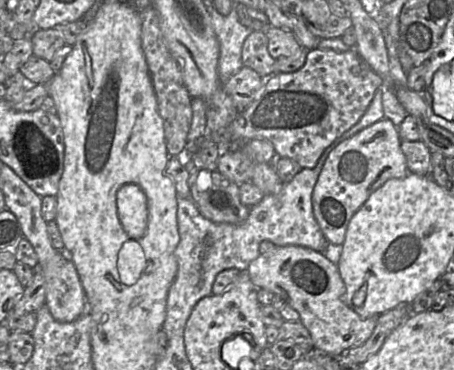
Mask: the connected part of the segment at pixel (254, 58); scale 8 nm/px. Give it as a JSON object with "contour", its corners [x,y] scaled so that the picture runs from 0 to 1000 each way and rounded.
{"contour":[[[557,84],[533,127],[535,178],[562,189],[581,214],[604,200],[608,159],[590,141],[590,100],[575,84]]]}

